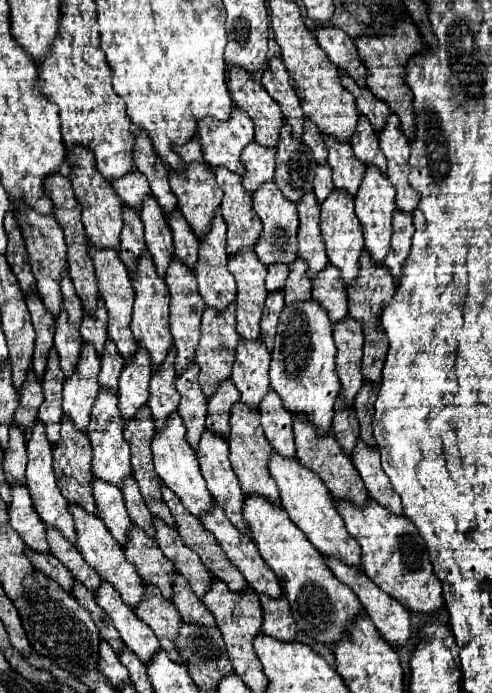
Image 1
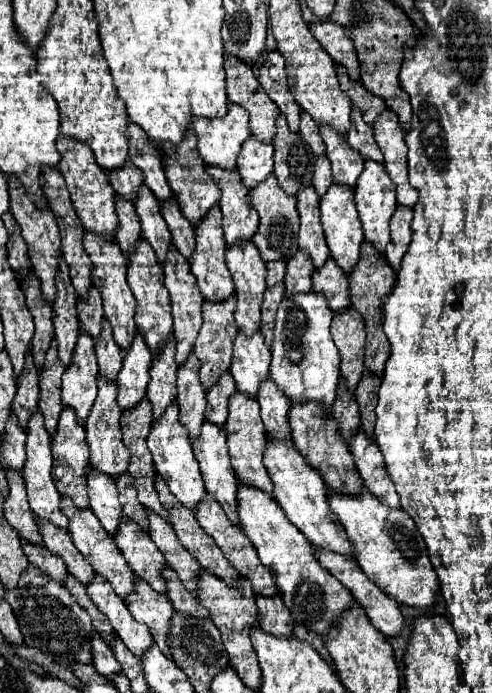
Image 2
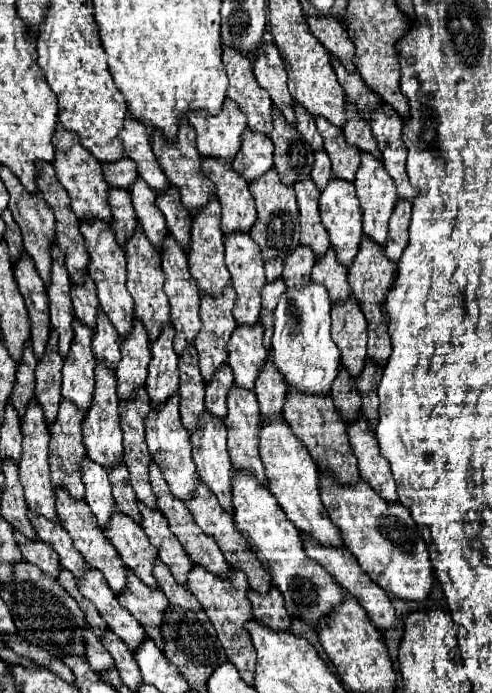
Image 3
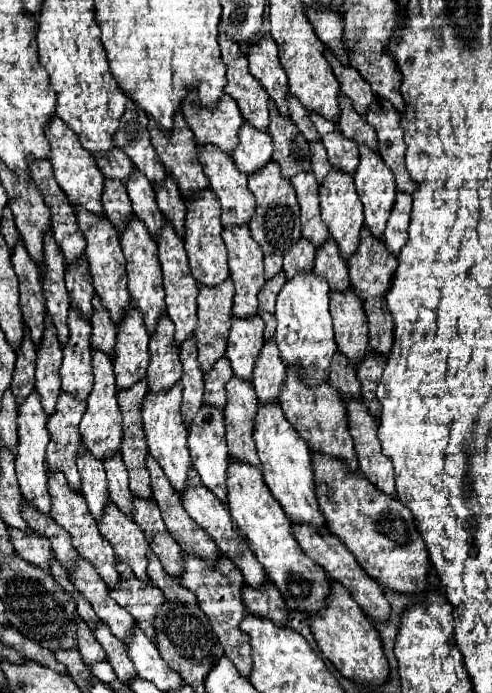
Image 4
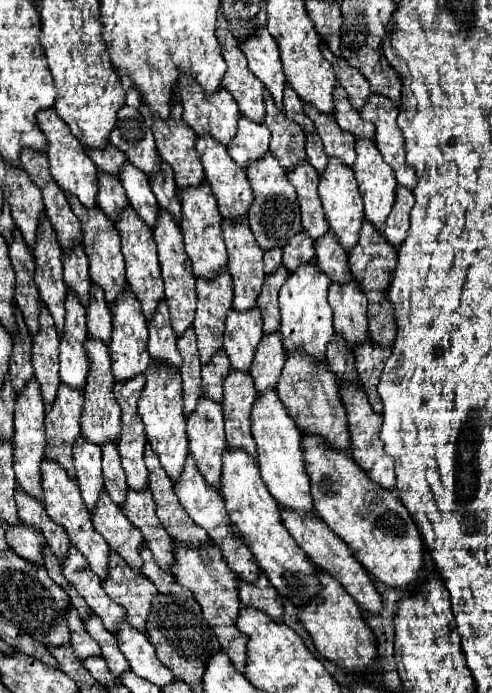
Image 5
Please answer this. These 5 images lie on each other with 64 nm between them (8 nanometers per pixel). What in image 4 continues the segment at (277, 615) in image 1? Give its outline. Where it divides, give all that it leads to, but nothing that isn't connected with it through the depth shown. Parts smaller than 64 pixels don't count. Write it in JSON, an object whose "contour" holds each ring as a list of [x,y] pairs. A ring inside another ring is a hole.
{"contour":[[[266,580],[262,588],[246,586],[242,592],[244,592],[242,594],[244,604],[250,614],[254,614],[258,618],[266,618],[266,620],[274,622],[276,626],[286,626],[288,610],[284,606],[284,598],[270,580]]]}

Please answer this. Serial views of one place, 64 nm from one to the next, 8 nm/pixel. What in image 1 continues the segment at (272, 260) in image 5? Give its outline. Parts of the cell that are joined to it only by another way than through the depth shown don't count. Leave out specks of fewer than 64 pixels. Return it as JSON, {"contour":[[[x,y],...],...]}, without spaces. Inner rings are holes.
{"contour":[[[274,264],[274,266],[268,266],[268,276],[266,276],[266,290],[268,292],[276,292],[276,290],[282,290],[286,278],[288,278],[288,266],[282,266],[282,264]]]}

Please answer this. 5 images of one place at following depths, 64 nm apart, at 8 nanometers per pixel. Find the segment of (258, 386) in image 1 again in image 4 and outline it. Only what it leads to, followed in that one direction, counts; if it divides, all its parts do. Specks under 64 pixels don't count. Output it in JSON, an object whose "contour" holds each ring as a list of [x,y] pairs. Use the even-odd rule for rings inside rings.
{"contour":[[[254,316],[248,320],[232,318],[226,358],[230,360],[236,378],[246,382],[252,380],[254,364],[264,346],[262,334],[264,334],[264,322],[260,316]]]}

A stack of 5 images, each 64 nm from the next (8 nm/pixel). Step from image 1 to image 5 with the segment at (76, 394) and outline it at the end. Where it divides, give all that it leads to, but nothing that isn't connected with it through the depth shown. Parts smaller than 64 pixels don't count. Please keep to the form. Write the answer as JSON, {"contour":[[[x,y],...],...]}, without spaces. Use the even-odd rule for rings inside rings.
{"contour":[[[68,292],[66,330],[60,338],[60,380],[76,390],[84,390],[90,372],[90,362],[84,350],[86,340],[86,308],[78,302],[74,292]]]}

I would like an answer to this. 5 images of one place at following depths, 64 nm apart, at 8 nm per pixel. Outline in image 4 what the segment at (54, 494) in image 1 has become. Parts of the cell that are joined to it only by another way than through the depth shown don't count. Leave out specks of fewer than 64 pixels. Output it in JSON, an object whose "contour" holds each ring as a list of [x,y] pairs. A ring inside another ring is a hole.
{"contour":[[[32,392],[26,402],[18,408],[18,454],[16,454],[16,474],[18,474],[18,484],[22,488],[24,500],[40,510],[42,514],[50,516],[52,510],[52,500],[48,494],[48,468],[46,468],[46,444],[48,444],[48,428],[46,428],[48,416],[42,410],[40,398],[36,392]]]}

